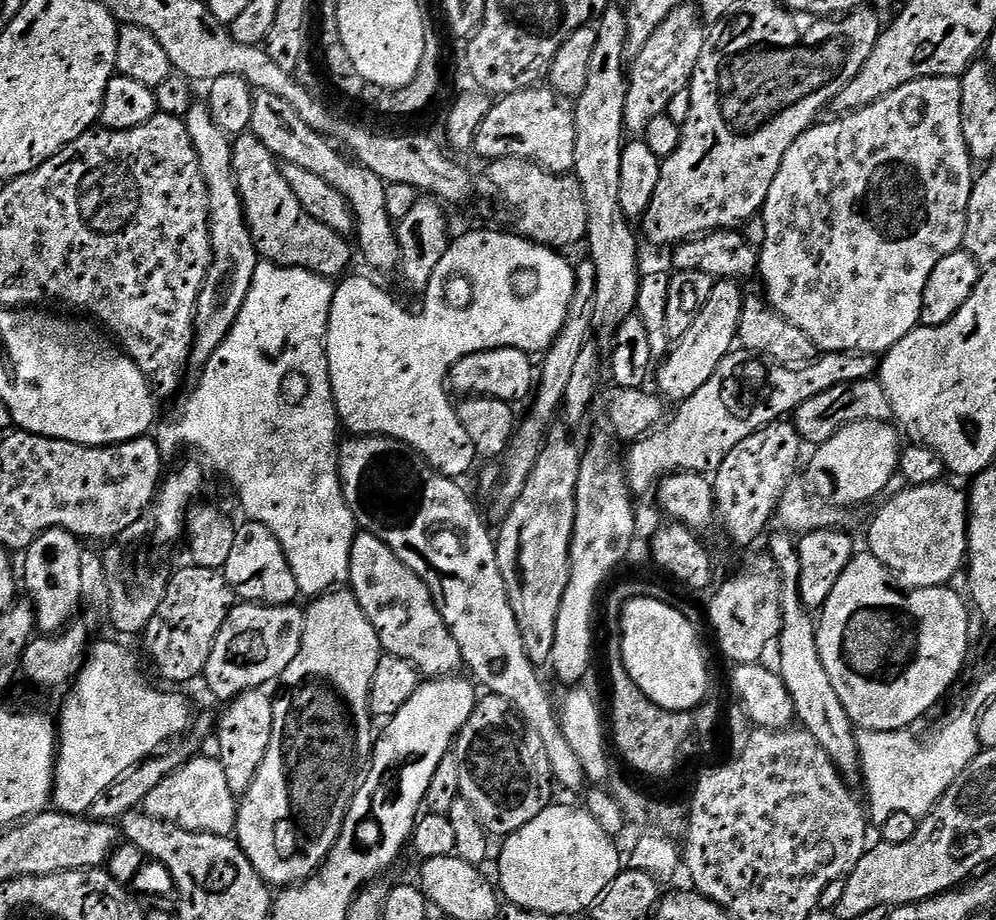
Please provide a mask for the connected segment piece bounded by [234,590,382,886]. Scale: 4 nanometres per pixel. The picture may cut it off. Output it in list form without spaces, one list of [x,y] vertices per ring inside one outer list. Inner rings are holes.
[[[351,590],[326,592],[323,596],[315,597],[309,604],[312,605],[307,605],[304,608],[302,646],[298,650],[294,662],[290,662],[290,666],[286,666],[284,671],[282,685],[284,684],[285,692],[280,697],[277,695],[274,700],[274,730],[270,734],[270,746],[266,746],[266,758],[262,758],[262,766],[258,766],[258,774],[254,778],[254,782],[250,786],[250,790],[239,801],[236,810],[234,839],[246,854],[246,858],[250,858],[254,870],[269,886],[277,886],[276,884],[280,884],[279,886],[295,886],[302,884],[305,880],[309,880],[320,869],[321,864],[328,859],[330,850],[342,830],[342,822],[350,810],[350,802],[354,798],[356,791],[360,789],[360,781],[368,770],[374,747],[374,735],[372,736],[374,717],[371,698],[374,674],[378,670],[378,662],[382,655],[379,636],[375,632],[370,618],[363,612],[362,606],[358,606],[358,598]]]

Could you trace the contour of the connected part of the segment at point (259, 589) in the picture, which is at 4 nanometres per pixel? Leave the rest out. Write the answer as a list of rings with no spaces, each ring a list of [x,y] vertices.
[[[244,522],[237,527],[234,547],[222,571],[234,595],[250,604],[291,604],[300,596],[294,570],[290,570],[282,546],[264,524]]]

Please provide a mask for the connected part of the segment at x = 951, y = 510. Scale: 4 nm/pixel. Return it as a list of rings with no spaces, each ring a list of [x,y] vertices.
[[[948,482],[938,484],[927,484],[926,486],[918,486],[917,488],[908,486],[903,489],[905,492],[900,492],[876,517],[872,520],[872,525],[868,528],[868,544],[867,551],[872,553],[874,558],[878,558],[878,562],[882,562],[882,566],[886,566],[899,579],[900,583],[905,588],[942,588],[953,583],[952,579],[956,575],[961,575],[962,569],[965,567],[968,559],[968,497],[962,491],[959,492],[956,488],[951,488]]]

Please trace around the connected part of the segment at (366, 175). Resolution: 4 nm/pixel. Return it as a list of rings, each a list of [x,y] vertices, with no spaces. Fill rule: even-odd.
[[[257,91],[252,105],[254,114],[251,135],[257,136],[277,161],[302,166],[302,170],[310,170],[310,174],[318,174],[318,178],[334,186],[334,190],[338,190],[338,194],[346,198],[352,208],[352,216],[356,219],[354,237],[356,236],[359,255],[360,252],[364,255],[364,260],[370,267],[377,268],[380,272],[395,273],[400,267],[400,251],[396,241],[396,224],[386,210],[384,180],[371,170],[366,170],[366,166],[356,163],[355,159],[349,158],[339,147],[336,149],[334,145],[328,144],[329,137],[306,126],[306,122],[298,118],[298,110],[294,110],[290,102],[278,98],[278,94]]]

